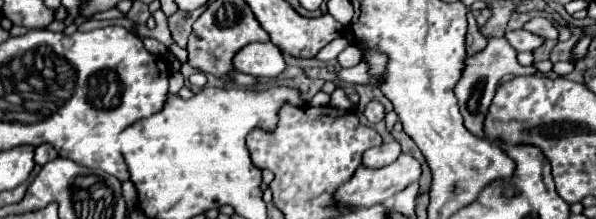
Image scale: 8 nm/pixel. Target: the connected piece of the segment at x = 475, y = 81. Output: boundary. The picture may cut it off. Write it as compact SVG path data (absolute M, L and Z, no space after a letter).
M504 37L500 39L490 39L488 41L488 47L482 51L482 53L476 53L474 57L468 57L466 59L466 67L464 67L464 73L462 73L462 79L458 81L456 85L456 97L458 97L458 105L460 105L460 113L464 117L464 127L472 133L472 135L478 135L478 137L486 137L484 135L484 119L486 119L486 113L490 109L490 103L492 103L492 97L494 97L494 91L496 91L496 85L500 81L502 75L506 73L514 73L514 75L532 75L536 73L534 67L522 67L518 65L516 61L516 51L506 43Z

